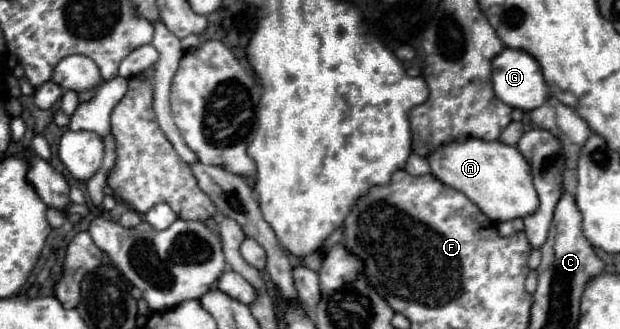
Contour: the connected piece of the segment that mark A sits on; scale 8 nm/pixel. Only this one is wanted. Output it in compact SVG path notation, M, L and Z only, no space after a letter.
M467 138L465 142L453 140L435 148L427 160L435 178L463 192L483 214L493 218L493 222L525 218L525 214L537 210L537 192L533 190L531 170L517 146L503 144L501 140L487 142L481 138Z

